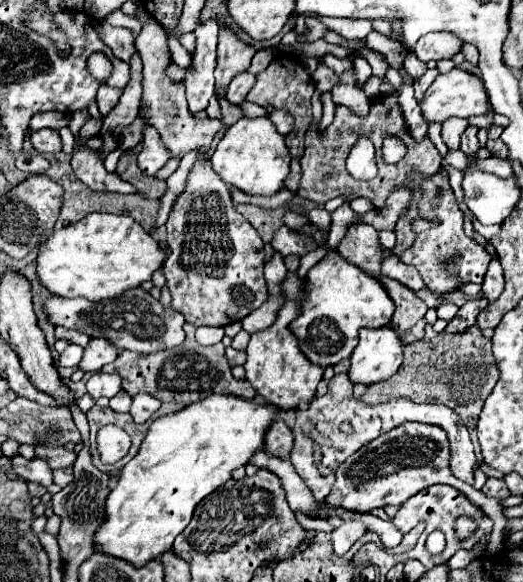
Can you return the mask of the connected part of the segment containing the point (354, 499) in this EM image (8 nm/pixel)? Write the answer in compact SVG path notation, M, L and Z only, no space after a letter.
M415 421L397 425L395 429L383 433L381 437L361 447L345 463L341 463L341 467L337 469L337 481L333 485L329 499L325 499L325 503L341 505L349 511L367 513L383 505L401 505L403 501L407 501L421 489L437 485L437 483L445 483L465 493L471 499L471 503L475 503L477 507L485 511L485 515L494 523L488 549L492 552L502 550L507 521L501 513L503 511L501 503L495 499L487 499L481 491L457 479L451 473L449 459L451 459L449 437L445 429L441 429L439 425L427 425L427 423L415 423Z

